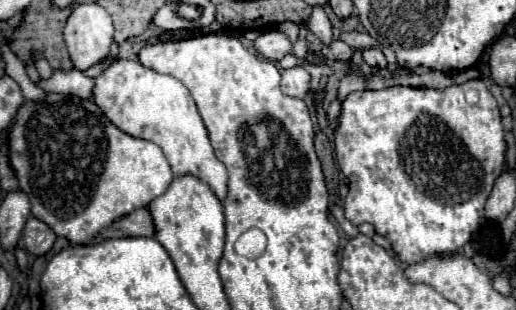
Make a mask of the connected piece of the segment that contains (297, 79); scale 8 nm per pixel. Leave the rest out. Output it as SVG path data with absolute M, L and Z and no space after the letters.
M297 66L297 68L289 68L281 72L281 90L287 96L295 96L295 98L305 98L311 90L311 76L305 68Z

